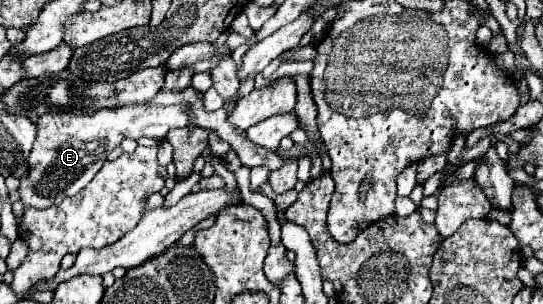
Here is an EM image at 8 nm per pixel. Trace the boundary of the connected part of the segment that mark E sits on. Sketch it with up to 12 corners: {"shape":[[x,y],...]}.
{"shape":[[184,107],[44,113],[20,179],[46,209],[102,169],[122,139],[186,127]]}

